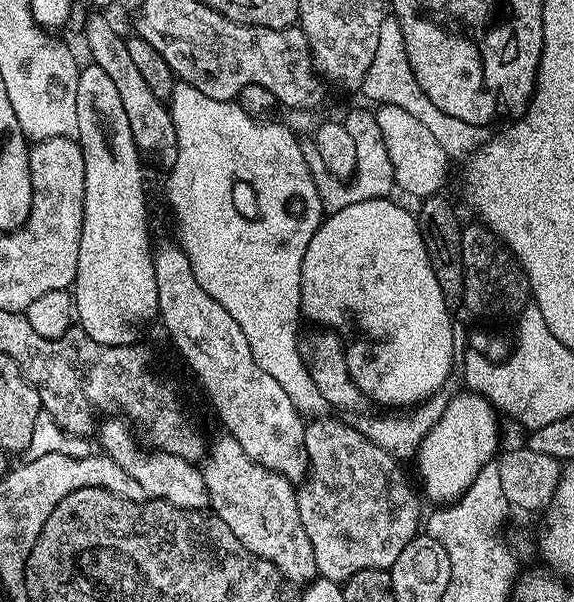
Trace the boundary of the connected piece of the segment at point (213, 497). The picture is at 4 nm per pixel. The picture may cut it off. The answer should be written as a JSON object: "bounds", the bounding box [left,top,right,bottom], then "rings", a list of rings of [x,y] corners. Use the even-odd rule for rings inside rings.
{"bounds":[201,435,319,586],"rings":[[[221,435],[209,446],[201,466],[202,482],[206,484],[209,508],[256,555],[268,559],[282,572],[291,586],[305,586],[319,576],[312,543],[304,531],[298,510],[295,486],[276,471],[254,461],[229,435]]]}

